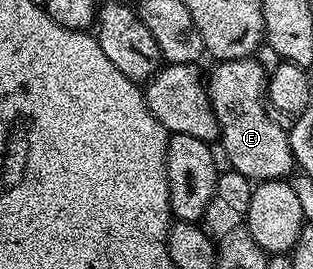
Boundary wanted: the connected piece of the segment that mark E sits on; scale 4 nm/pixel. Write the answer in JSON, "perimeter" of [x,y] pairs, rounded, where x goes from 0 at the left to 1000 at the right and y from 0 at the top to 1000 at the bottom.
{"perimeter":[[[812,212],[719,219],[684,245],[655,305],[700,468],[696,528],[712,532],[712,561],[738,602],[728,606],[735,632],[805,673],[927,654],[927,636],[939,639],[949,621],[942,576],[930,565],[930,520],[920,491],[907,476],[901,487],[866,446],[869,416],[847,394],[853,260]]]}

